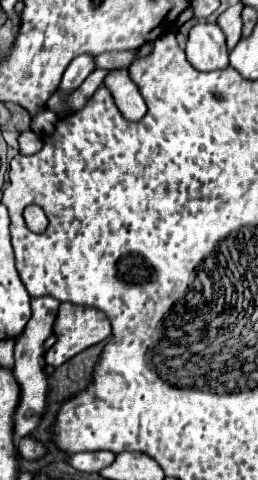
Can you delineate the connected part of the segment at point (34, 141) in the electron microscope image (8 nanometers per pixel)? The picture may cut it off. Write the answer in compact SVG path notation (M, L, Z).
M32 130L22 132L18 142L20 142L20 152L22 154L36 154L42 148L42 138L38 134L34 134Z

